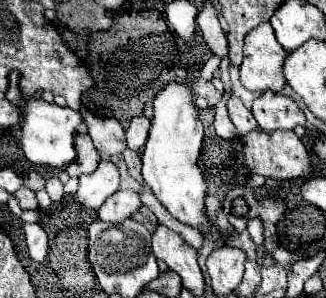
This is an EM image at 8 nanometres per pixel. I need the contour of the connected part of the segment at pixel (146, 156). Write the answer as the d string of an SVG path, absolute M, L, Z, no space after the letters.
M179 79L169 83L155 97L155 113L151 119L149 139L143 149L143 179L153 189L159 203L183 225L197 229L207 241L217 247L229 245L229 235L217 227L217 223L205 211L205 193L207 183L197 165L201 143L203 143L203 125L193 105L193 95L189 89L189 79Z

